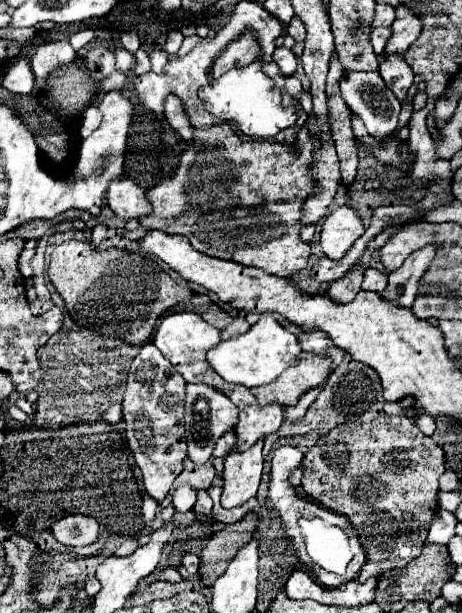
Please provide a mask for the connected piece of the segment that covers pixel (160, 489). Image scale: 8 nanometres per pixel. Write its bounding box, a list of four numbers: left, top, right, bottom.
[123,343,187,503]

